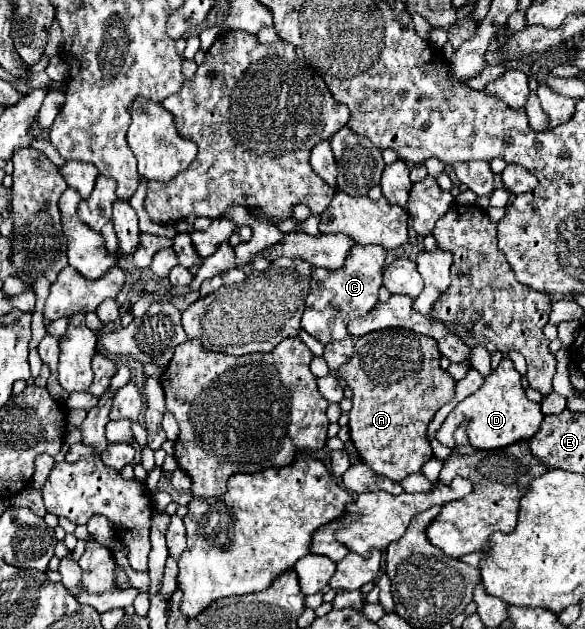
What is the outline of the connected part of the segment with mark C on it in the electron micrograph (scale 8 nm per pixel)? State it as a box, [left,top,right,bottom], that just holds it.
[302,245,386,343]

